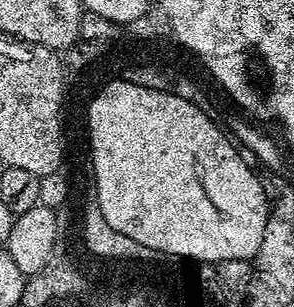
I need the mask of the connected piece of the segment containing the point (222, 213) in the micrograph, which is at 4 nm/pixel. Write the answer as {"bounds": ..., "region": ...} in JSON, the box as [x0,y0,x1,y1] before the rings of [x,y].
{"bounds":[92,84,265,259],"region":[[[114,84],[104,91],[103,96],[96,100],[92,108],[93,143],[96,149],[96,169],[99,172],[100,182],[98,200],[104,207],[105,216],[112,225],[119,228],[119,233],[135,236],[145,244],[155,245],[157,249],[167,249],[177,254],[179,258],[185,255],[208,259],[219,259],[219,256],[247,256],[259,243],[260,230],[263,228],[264,201],[260,194],[265,189],[265,185],[252,173],[251,166],[240,157],[241,149],[233,143],[229,133],[224,128],[220,129],[197,104],[195,99],[186,101],[185,98],[176,97],[171,92],[162,90],[145,92],[142,88],[133,87],[131,84]]]}

